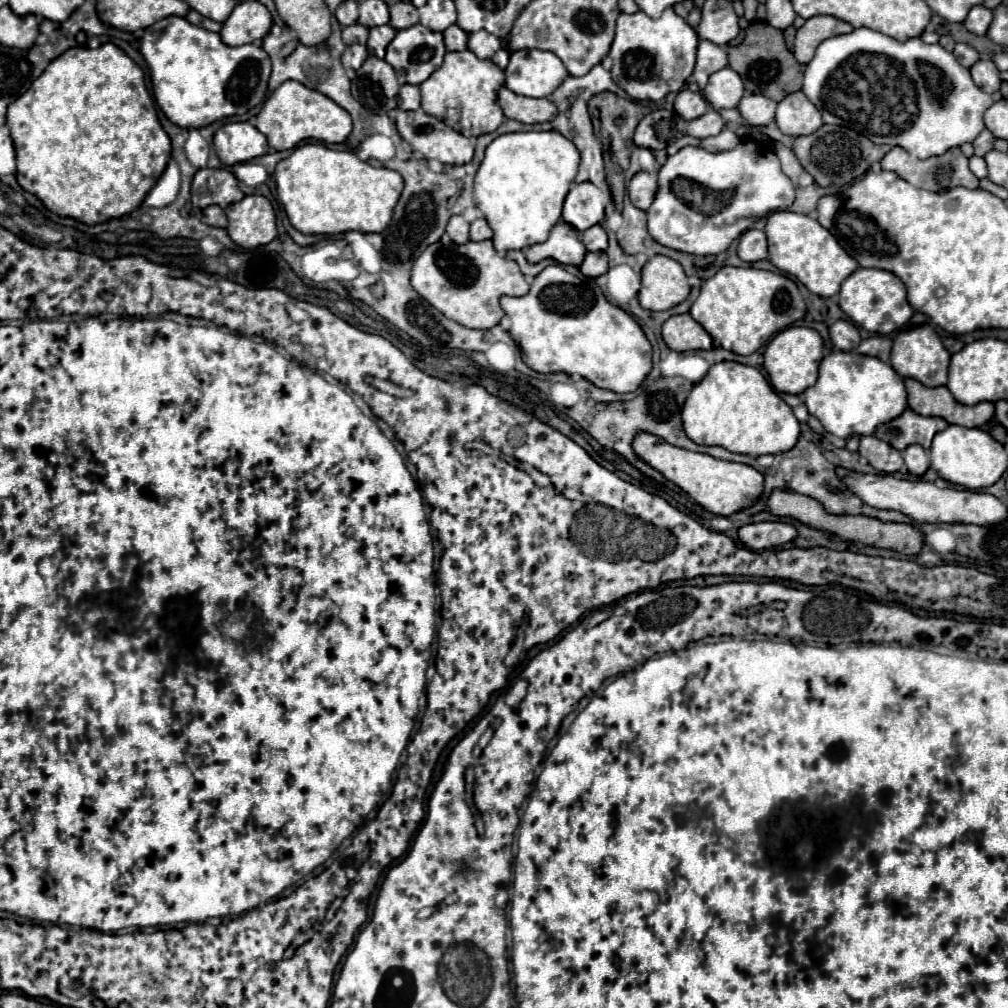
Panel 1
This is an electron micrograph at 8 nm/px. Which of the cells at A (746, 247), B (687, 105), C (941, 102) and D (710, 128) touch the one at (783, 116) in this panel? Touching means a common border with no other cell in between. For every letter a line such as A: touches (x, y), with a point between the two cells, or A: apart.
A: apart
B: apart
C: touches (813, 105)
D: apart

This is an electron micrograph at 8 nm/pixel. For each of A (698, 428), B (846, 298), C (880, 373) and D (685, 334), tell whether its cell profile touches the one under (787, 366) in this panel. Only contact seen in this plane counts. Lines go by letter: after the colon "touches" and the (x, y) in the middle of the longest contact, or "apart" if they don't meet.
A: touches (769, 381)
B: apart
C: touches (817, 376)
D: apart

